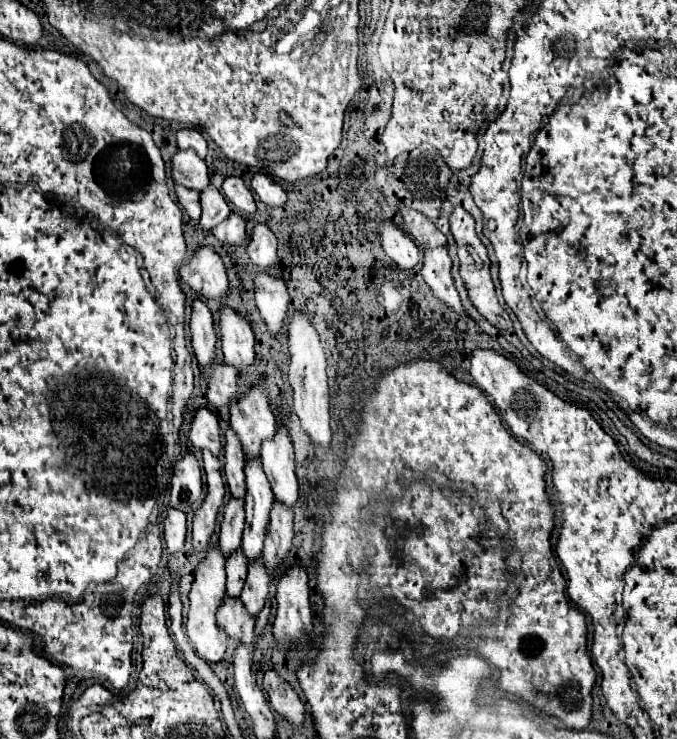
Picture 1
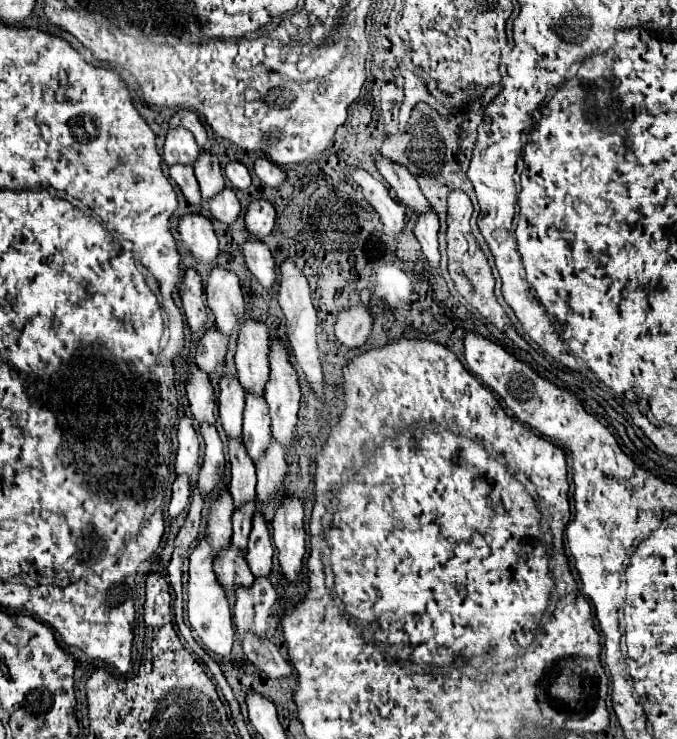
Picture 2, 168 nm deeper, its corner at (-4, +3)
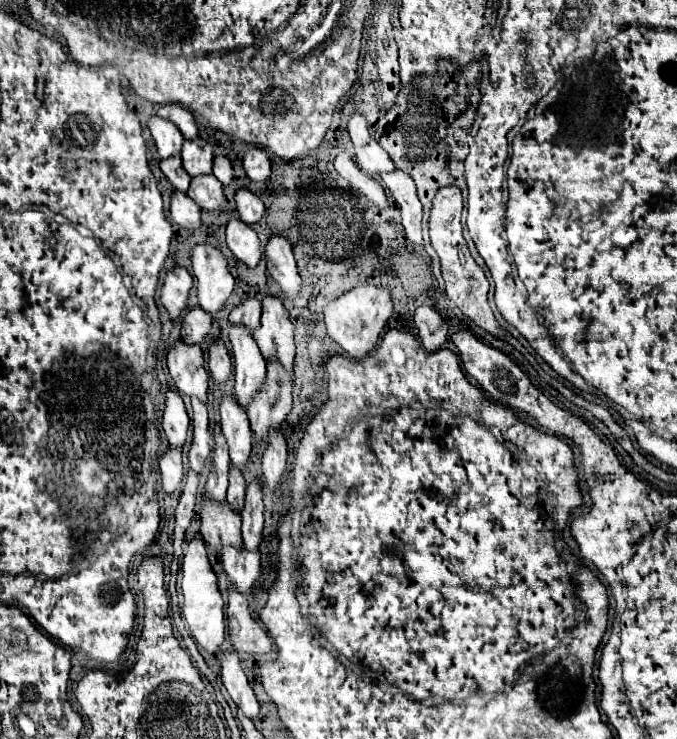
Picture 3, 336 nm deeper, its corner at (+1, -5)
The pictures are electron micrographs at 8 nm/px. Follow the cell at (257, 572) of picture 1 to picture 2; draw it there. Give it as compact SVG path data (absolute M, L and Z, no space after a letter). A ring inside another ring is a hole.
M254 514L252 522L252 532L250 532L250 542L248 542L248 554L246 562L254 574L254 578L268 578L272 570L272 540L268 532L268 524L262 514Z

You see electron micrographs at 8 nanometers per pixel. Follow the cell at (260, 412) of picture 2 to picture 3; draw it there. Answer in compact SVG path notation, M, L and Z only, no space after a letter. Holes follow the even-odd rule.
M229 326L229 340L235 362L235 396L239 404L247 408L251 396L261 388L265 378L263 354L259 354L253 334L247 334L243 326Z

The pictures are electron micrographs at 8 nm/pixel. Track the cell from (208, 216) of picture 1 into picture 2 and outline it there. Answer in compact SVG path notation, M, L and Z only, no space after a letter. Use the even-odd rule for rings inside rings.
M202 150L200 158L194 164L194 174L196 180L200 184L200 192L202 192L202 200L208 204L212 200L212 196L220 194L224 190L224 176L218 164L218 158L212 156L210 152Z

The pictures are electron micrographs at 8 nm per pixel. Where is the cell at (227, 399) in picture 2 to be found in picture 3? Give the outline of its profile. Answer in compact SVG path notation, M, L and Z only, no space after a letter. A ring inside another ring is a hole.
M217 338L211 346L209 346L209 370L213 380L217 382L225 382L229 378L231 372L231 356L223 344L221 338Z

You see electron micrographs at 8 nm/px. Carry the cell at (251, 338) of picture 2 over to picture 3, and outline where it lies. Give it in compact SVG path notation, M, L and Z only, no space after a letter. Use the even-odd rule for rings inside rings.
M249 298L243 304L235 306L229 314L229 320L233 324L245 324L249 332L253 332L259 326L259 318L261 318L261 302L257 298Z

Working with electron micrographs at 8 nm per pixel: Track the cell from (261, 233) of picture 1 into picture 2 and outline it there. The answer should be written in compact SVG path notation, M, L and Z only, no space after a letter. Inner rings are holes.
M256 200L248 206L246 210L246 228L254 238L268 238L272 234L274 228L274 218L276 218L276 210L268 200Z

